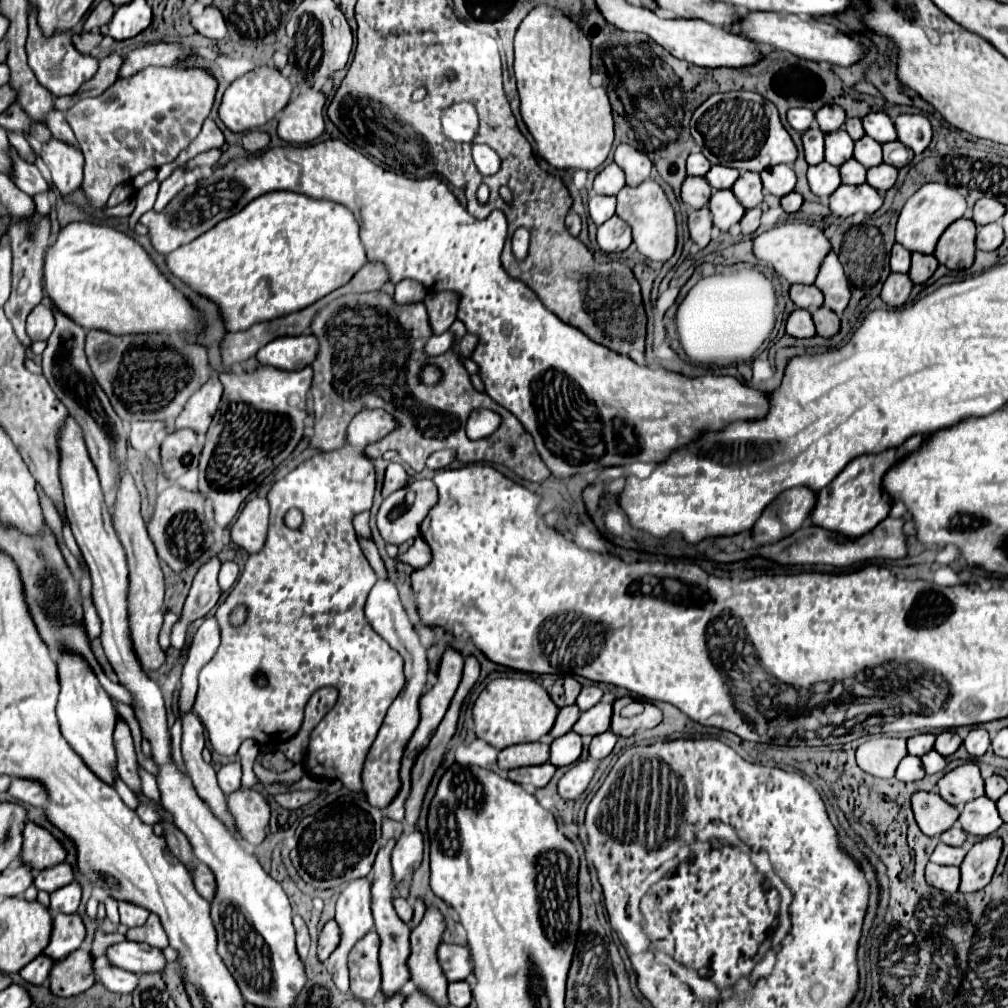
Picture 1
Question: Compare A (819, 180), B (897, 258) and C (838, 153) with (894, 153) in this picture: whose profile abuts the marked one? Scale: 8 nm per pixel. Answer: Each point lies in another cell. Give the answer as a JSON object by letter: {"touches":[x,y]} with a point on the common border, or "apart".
{"A":"apart","B":"apart","C":"apart"}

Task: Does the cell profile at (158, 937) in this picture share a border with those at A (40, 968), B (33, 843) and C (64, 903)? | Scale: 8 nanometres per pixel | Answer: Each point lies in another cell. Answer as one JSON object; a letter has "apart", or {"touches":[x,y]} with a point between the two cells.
{"A":"apart","B":"apart","C":"apart"}

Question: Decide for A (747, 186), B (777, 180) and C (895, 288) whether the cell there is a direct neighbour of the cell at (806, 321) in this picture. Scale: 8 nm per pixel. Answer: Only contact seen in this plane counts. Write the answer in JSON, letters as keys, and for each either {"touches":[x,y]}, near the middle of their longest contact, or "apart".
{"A":"apart","B":"apart","C":"apart"}

